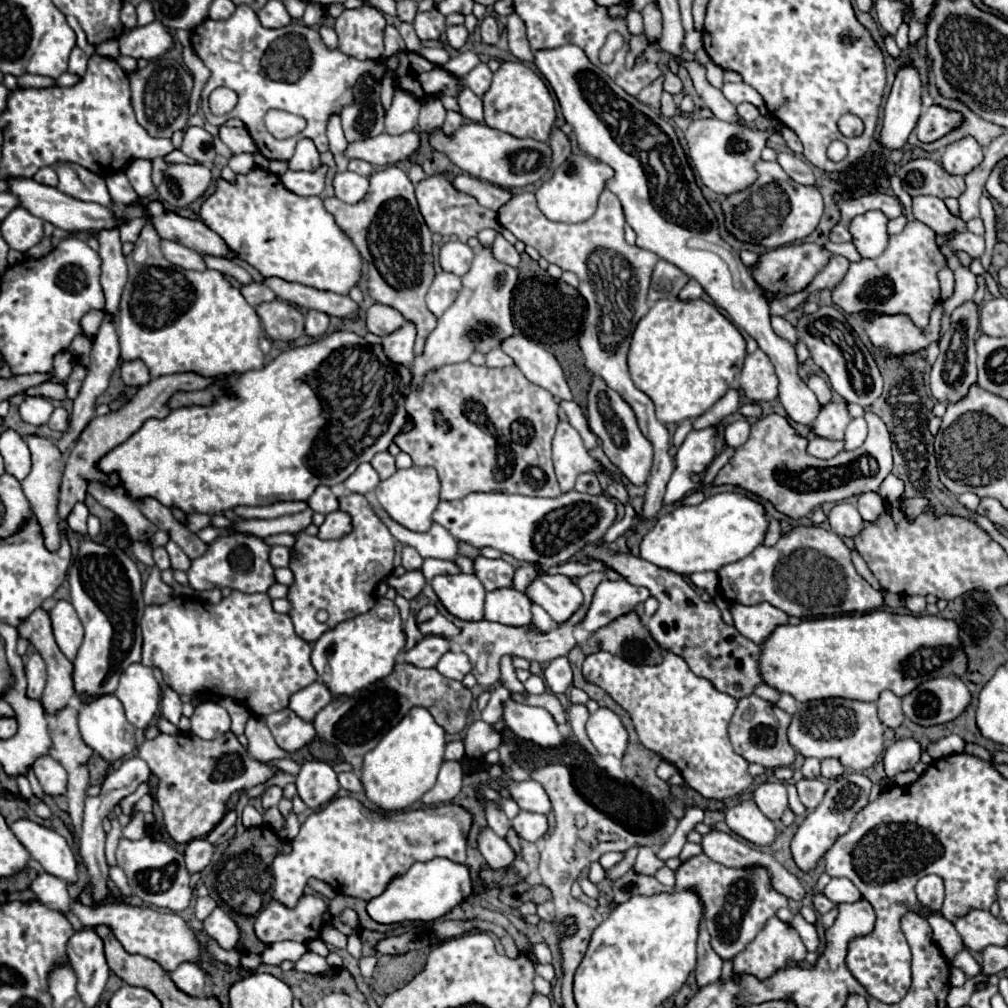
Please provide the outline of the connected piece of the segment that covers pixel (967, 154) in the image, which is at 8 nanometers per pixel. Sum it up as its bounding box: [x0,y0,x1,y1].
[943,136,983,174]

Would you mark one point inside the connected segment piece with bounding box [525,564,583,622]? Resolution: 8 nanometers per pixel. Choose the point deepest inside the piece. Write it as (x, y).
(556, 593)

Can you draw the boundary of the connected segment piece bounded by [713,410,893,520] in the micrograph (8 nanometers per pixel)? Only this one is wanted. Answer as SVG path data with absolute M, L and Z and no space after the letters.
M865 412L869 424L869 436L861 448L851 452L839 452L835 458L821 460L807 452L807 438L799 436L787 418L769 414L751 424L749 440L735 448L735 454L719 470L713 484L739 486L759 498L771 500L779 512L789 518L803 518L825 502L839 502L861 492L877 492L881 482L893 470L891 434L883 420L873 412Z

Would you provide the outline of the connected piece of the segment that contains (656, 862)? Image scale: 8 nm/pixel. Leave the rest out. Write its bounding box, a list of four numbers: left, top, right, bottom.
[635,846,665,876]

